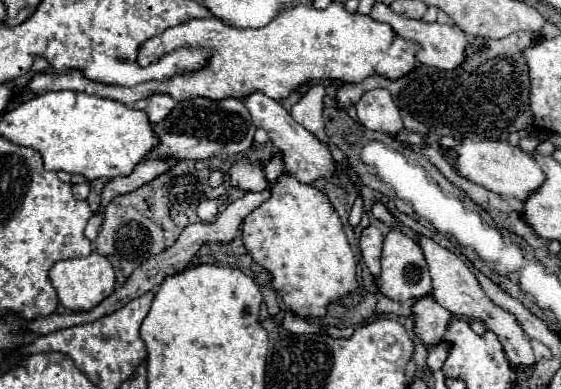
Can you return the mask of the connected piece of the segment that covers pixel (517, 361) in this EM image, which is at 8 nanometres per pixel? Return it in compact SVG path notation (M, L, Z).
M419 237L419 245L425 253L425 259L427 259L427 265L429 265L429 273L431 273L431 279L433 279L433 299L445 307L447 311L451 311L453 315L459 315L459 317L467 317L467 319L477 319L481 321L483 325L487 325L489 331L493 331L501 345L503 345L503 351L507 355L507 359L519 369L519 371L525 371L525 369L531 369L535 367L537 359L533 355L533 347L531 347L531 339L525 335L525 331L521 329L519 321L505 309L501 309L499 305L493 305L493 301L489 301L489 297L485 297L479 281L475 279L475 275L471 273L471 269L451 251L447 251L445 247L433 243L431 239L427 237Z

